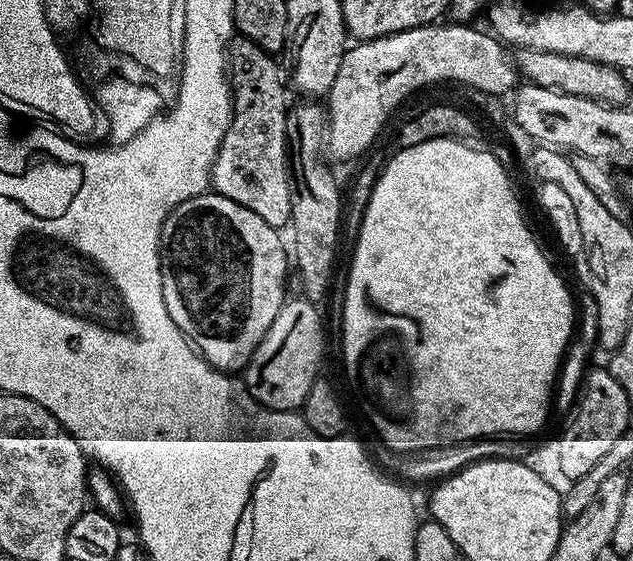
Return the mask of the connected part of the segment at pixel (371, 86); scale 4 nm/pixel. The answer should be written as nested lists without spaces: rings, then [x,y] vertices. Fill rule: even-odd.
[[[440,21],[427,27],[415,27],[377,39],[365,39],[357,42],[357,47],[349,46],[342,57],[342,65],[338,65],[338,77],[334,77],[334,85],[326,96],[326,111],[330,116],[330,126],[326,131],[327,154],[333,160],[359,160],[373,146],[371,143],[379,137],[384,122],[392,115],[392,110],[411,91],[428,87],[431,83],[465,83],[466,86],[472,87],[473,92],[507,96],[517,86],[518,72],[510,55],[504,52],[507,51],[505,44],[485,31],[479,31],[476,25]]]

